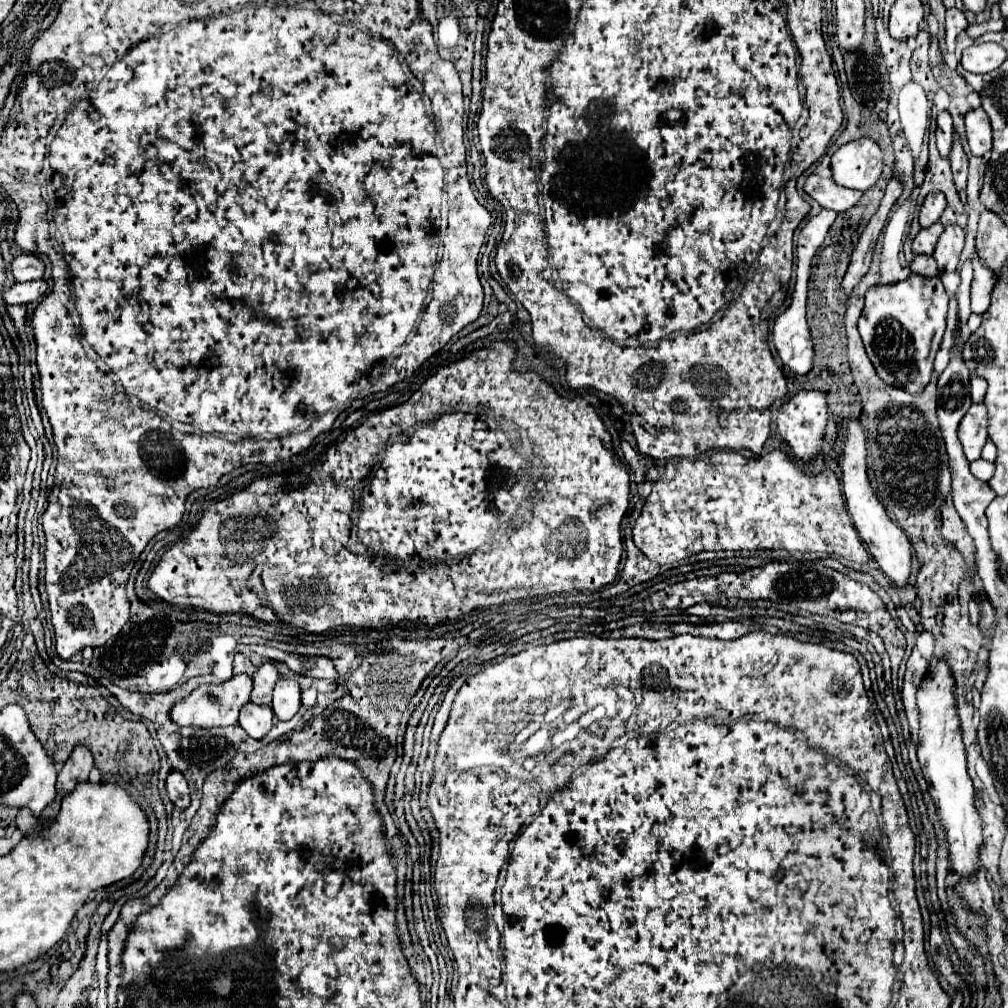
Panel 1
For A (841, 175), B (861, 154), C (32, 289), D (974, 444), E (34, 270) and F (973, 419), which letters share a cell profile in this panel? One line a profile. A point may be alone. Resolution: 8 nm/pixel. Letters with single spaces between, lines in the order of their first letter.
A B
C
D F
E

